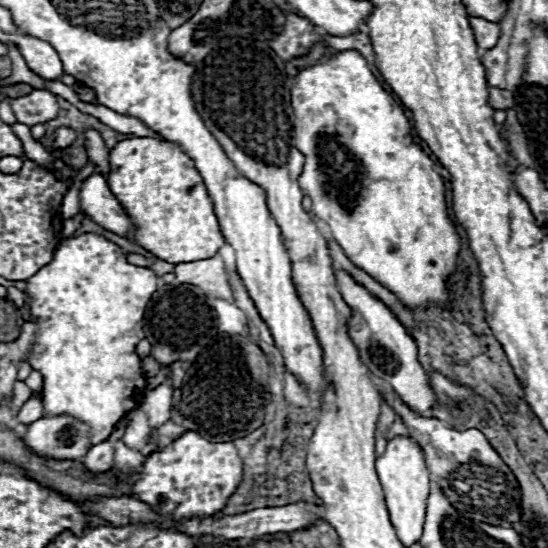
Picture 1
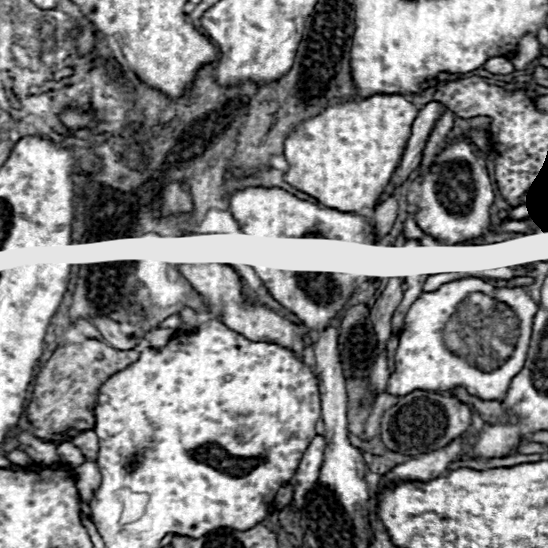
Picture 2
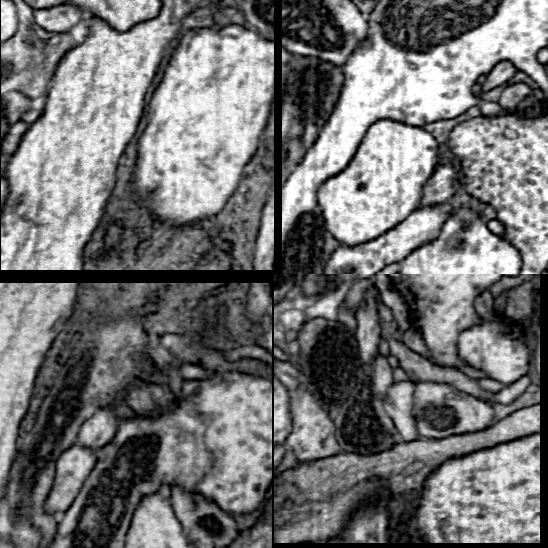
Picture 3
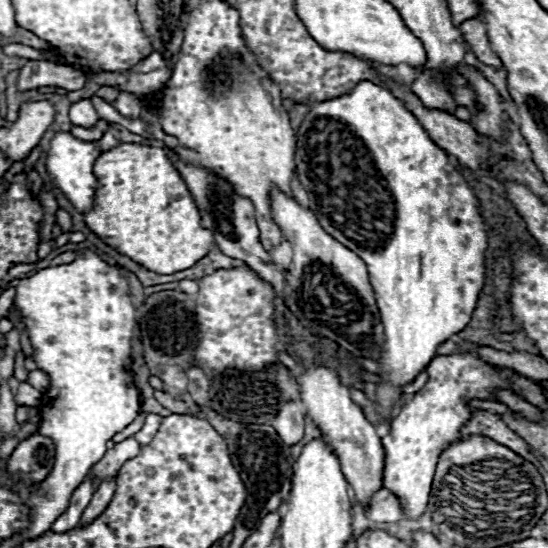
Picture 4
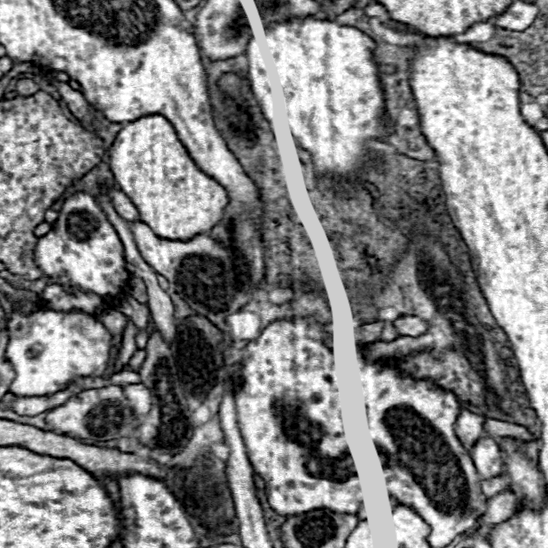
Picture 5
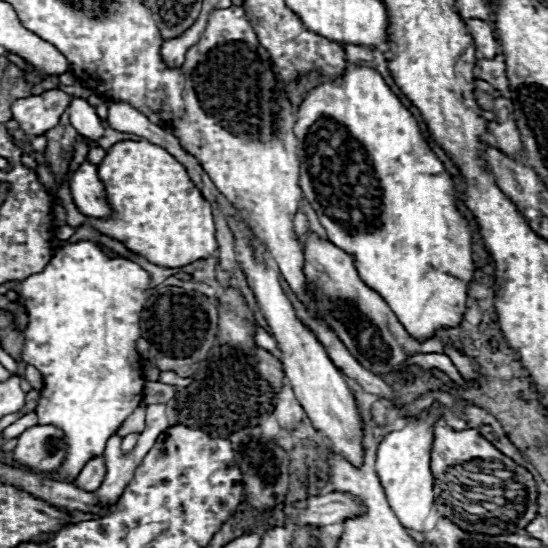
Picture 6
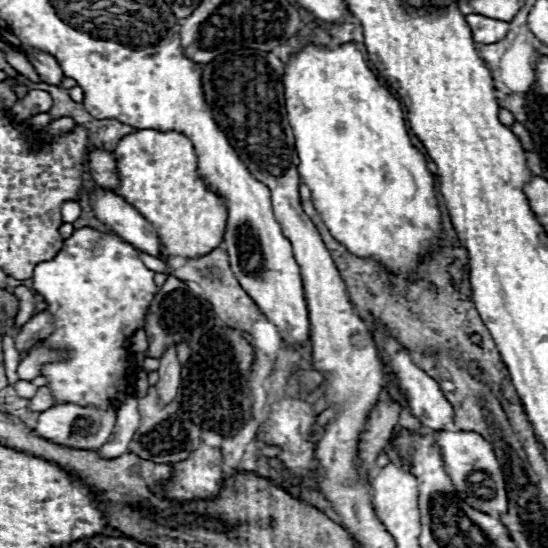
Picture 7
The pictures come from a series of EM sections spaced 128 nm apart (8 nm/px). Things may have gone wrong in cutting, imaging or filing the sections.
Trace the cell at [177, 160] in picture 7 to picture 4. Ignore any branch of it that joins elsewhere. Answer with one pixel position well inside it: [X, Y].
[143, 209]

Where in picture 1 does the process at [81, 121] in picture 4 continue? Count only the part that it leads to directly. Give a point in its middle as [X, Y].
[96, 151]

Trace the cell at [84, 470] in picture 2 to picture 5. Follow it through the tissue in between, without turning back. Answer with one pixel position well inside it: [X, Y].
[469, 426]

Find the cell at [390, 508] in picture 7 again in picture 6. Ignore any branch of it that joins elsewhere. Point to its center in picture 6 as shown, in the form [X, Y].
[403, 464]

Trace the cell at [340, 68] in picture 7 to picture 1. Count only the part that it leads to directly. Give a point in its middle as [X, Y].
[378, 191]

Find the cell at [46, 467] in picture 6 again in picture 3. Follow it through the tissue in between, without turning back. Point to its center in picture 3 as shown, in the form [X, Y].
[438, 410]

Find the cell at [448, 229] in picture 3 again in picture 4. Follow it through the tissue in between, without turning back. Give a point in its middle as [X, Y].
[80, 316]

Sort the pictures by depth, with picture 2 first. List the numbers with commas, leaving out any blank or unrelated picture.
2, 5, 3, 7, 1, 6, 4

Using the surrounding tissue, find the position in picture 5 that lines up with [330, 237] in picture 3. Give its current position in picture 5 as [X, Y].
[209, 240]

